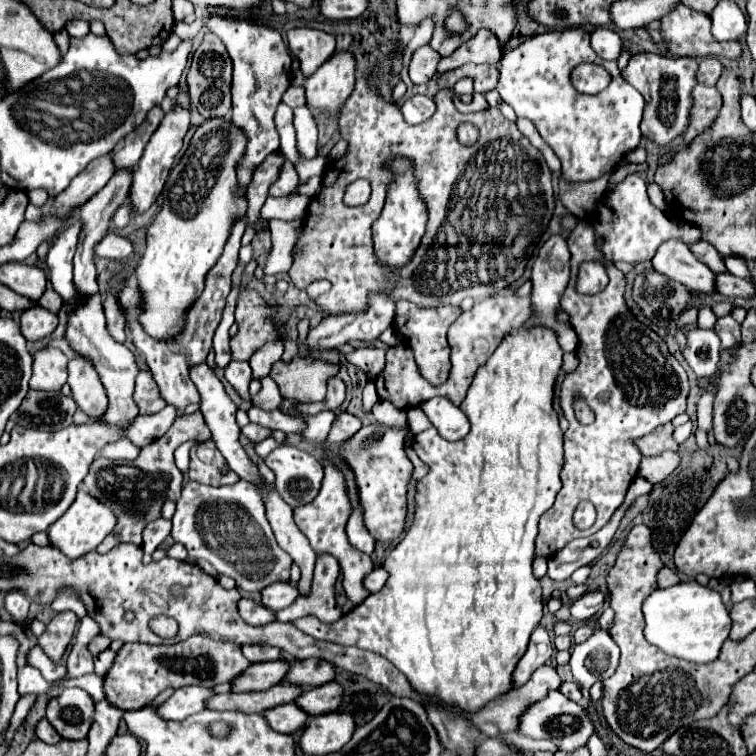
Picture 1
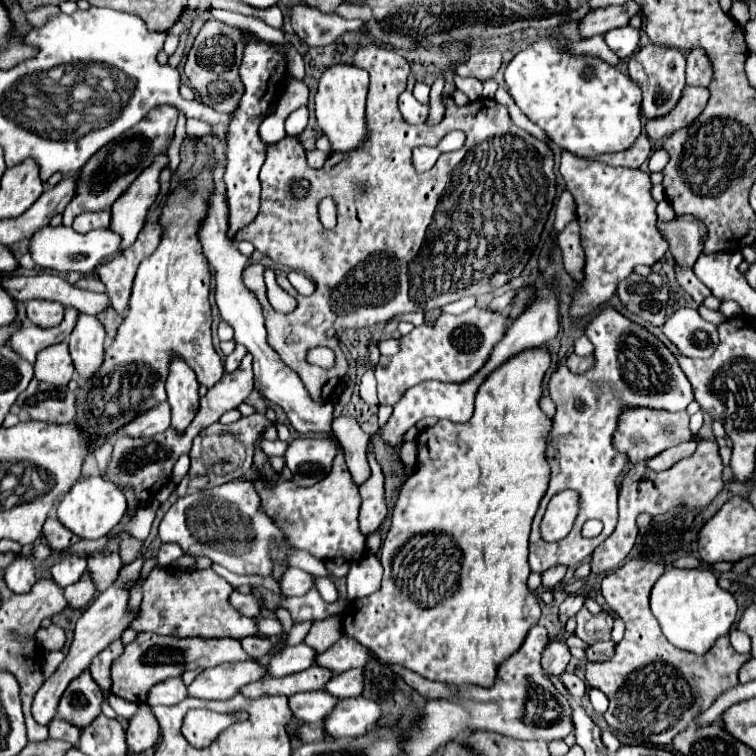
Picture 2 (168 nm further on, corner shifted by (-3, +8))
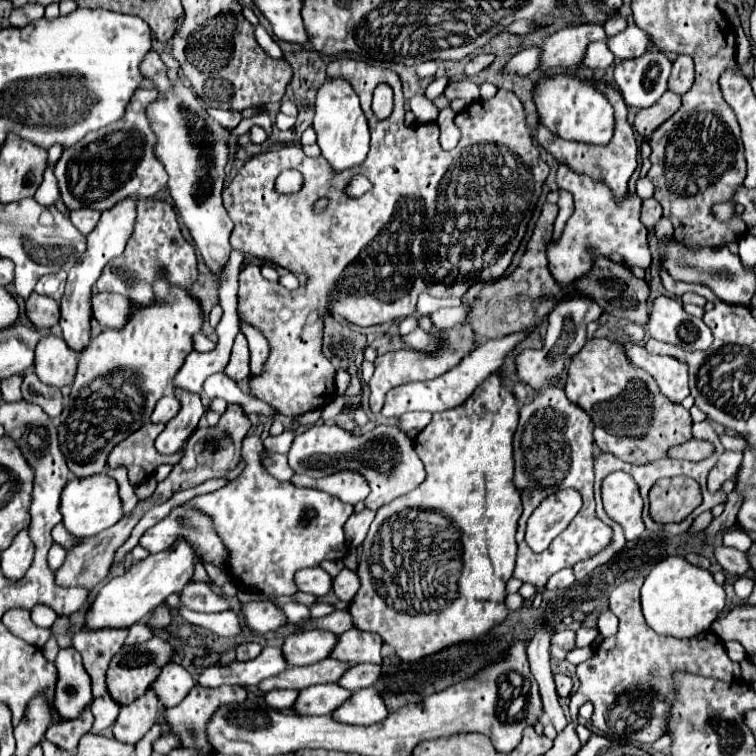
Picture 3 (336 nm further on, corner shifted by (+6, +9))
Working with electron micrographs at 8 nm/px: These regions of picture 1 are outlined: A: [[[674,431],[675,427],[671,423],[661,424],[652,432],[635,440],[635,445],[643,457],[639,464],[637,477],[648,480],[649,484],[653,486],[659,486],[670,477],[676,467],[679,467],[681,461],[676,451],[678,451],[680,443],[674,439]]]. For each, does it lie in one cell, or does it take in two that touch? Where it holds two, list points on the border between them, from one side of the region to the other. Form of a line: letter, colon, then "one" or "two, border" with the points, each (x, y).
A: two, border (675, 451), (665, 450), (658, 455), (643, 457)

